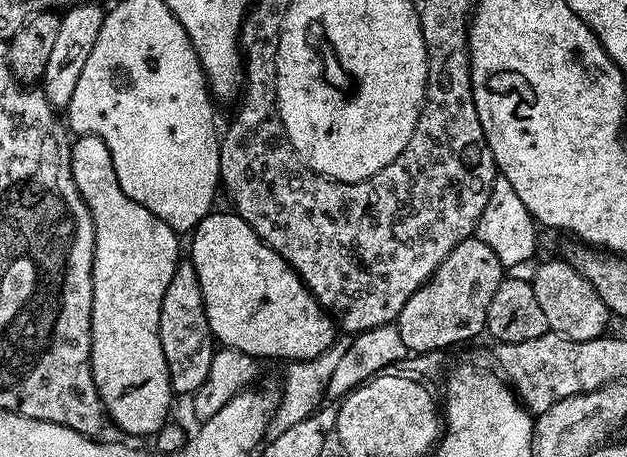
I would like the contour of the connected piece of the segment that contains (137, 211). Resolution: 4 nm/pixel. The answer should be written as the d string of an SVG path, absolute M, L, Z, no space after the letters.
M92 134L78 135L71 143L71 171L81 192L81 200L89 208L89 216L95 229L93 248L93 310L91 312L91 371L99 398L103 401L106 417L111 418L127 434L154 436L168 422L173 391L169 380L169 368L165 352L161 348L159 321L161 300L165 300L165 288L173 280L173 272L179 266L180 235L165 220L153 216L149 208L129 200L117 184L117 172L105 148L105 140Z

